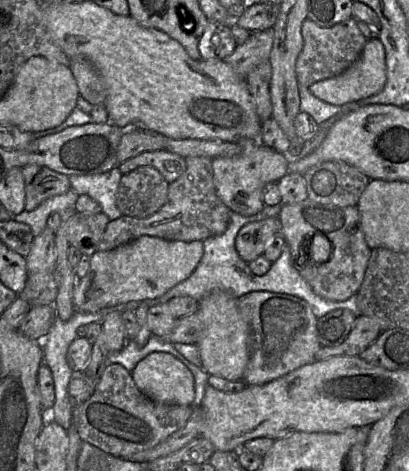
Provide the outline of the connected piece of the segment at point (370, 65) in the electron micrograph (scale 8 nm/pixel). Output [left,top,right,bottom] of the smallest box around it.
[309,38,387,106]

